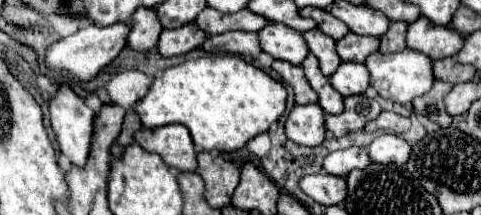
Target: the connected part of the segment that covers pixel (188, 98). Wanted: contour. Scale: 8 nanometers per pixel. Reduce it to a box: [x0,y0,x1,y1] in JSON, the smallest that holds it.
[133,55,287,153]

